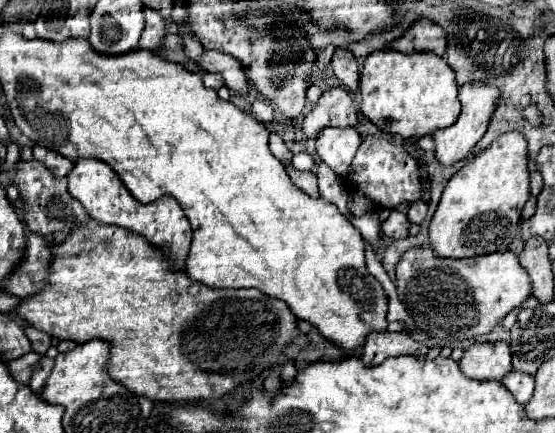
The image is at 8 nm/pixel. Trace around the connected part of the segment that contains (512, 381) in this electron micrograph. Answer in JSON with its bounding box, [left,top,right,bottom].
[503,370,533,406]

